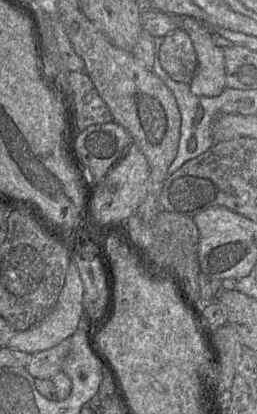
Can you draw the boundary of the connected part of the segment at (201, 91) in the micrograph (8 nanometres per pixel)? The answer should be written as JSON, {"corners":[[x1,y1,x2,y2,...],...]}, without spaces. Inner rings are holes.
{"corners":[[181,16,181,27,194,47,197,70,191,80,190,91,195,96,216,97,225,89,223,49,215,45,203,21]]}

